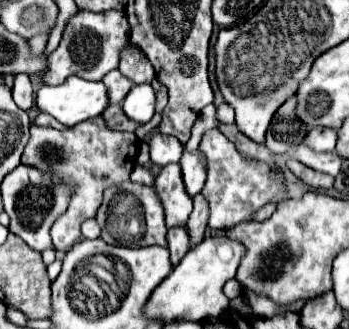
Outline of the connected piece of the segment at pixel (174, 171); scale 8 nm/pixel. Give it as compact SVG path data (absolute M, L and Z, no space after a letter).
M171 163L161 169L161 173L155 177L155 191L165 207L167 227L185 225L193 210L193 199L185 191L179 163Z

